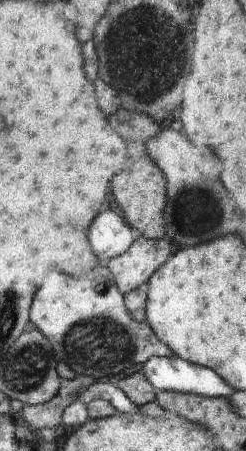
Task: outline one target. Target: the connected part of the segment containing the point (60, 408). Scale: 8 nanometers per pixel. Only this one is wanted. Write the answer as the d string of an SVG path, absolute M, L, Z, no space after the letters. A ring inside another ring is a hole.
M83 375L76 376L73 380L63 378L62 388L58 389L58 392L47 403L36 406L24 404L20 413L27 425L33 426L36 431L43 427L55 429L61 424L64 409L78 399L78 393L85 386L95 381L95 378Z

